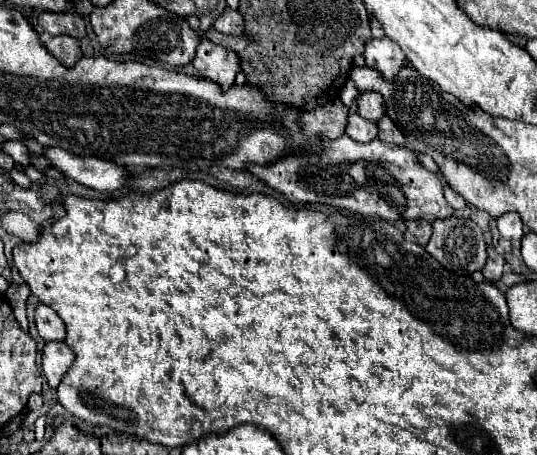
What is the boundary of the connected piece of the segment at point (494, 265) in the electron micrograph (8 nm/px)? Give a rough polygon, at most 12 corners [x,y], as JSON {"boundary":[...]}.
{"boundary":[[488,248],[482,274],[486,282],[498,284],[504,274],[504,258]]}

